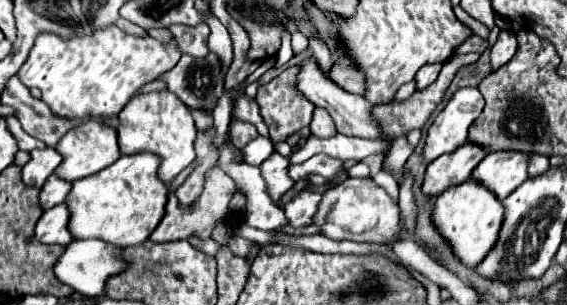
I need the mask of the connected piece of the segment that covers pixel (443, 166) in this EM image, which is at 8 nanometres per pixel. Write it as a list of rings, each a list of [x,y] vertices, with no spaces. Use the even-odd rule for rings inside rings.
[[[462,144],[452,154],[442,154],[438,160],[428,164],[422,192],[428,196],[438,196],[446,188],[466,182],[484,156],[486,154],[476,144]]]

